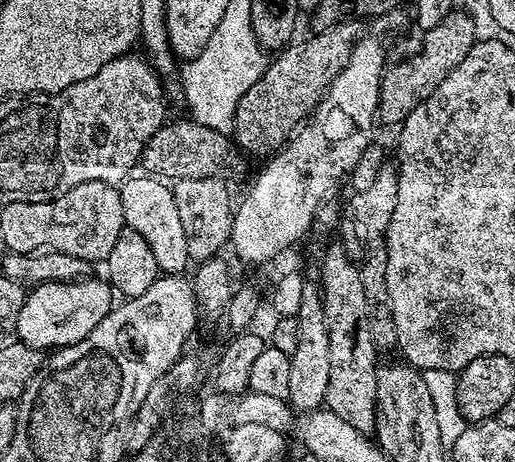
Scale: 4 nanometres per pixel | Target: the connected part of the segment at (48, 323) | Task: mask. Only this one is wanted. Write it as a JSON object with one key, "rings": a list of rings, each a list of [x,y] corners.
{"rings":[[[83,277],[77,283],[37,284],[27,294],[20,309],[17,338],[43,353],[59,347],[71,347],[74,343],[84,341],[84,337],[88,337],[88,333],[92,333],[92,329],[96,329],[96,325],[104,321],[112,306],[112,288],[109,282],[94,278]]]}

